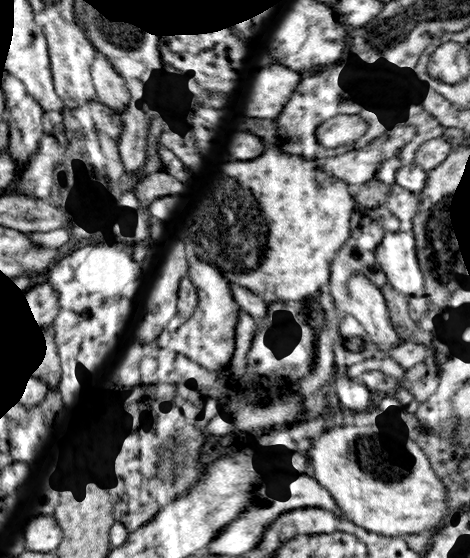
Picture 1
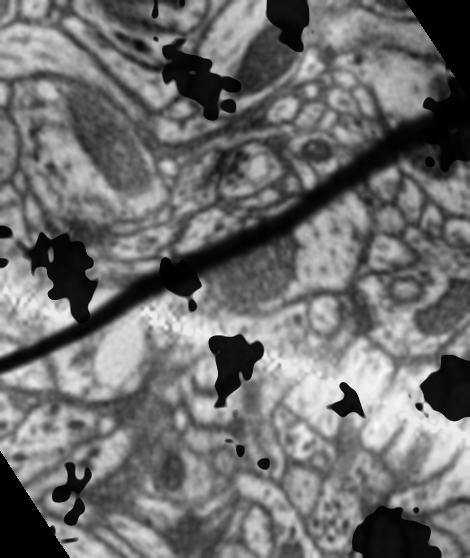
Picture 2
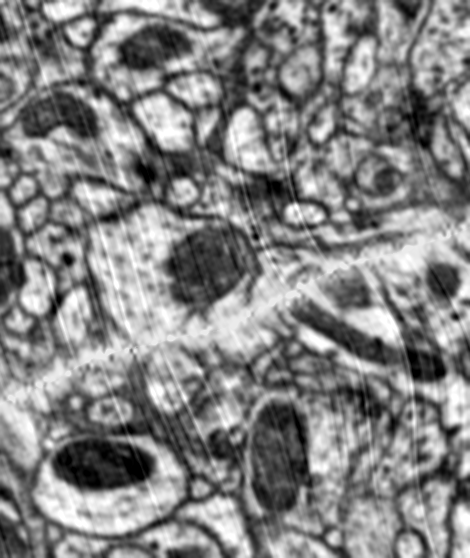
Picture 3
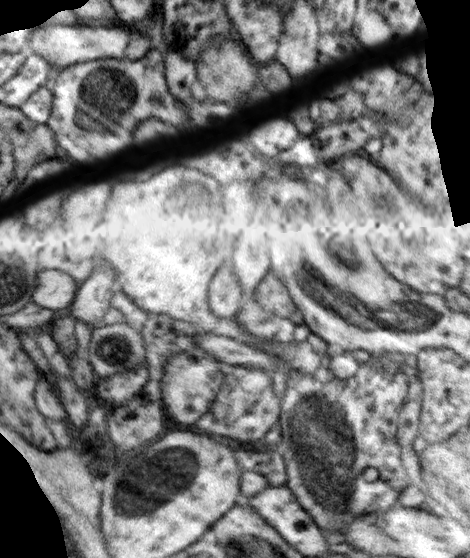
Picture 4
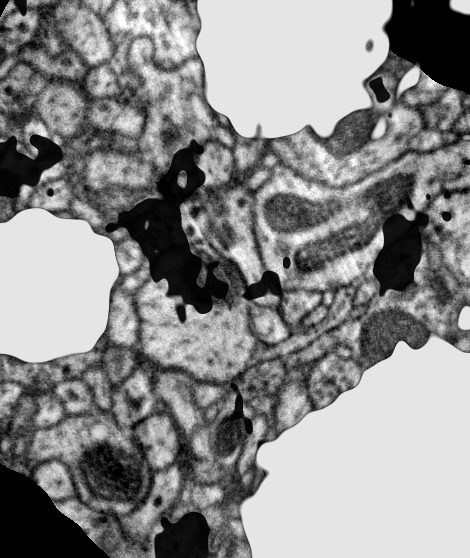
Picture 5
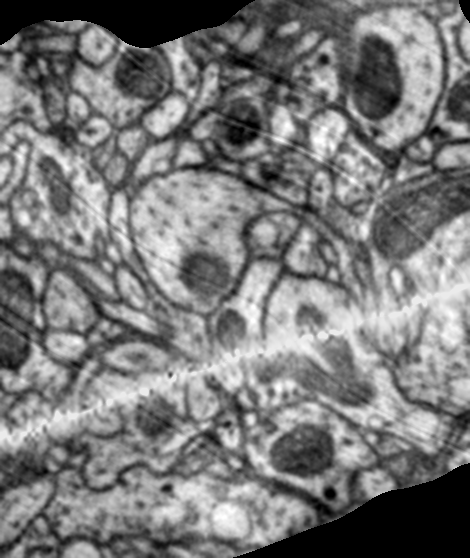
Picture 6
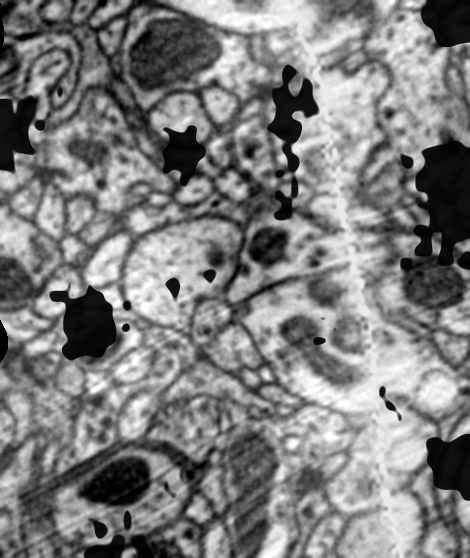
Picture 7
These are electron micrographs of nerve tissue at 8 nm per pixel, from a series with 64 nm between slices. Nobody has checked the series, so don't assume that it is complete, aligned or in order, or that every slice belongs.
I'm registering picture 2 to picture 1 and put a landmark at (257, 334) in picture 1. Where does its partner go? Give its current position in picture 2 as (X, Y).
(243, 201)

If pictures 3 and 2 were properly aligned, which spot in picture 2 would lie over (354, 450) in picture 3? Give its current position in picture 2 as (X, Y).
(50, 193)

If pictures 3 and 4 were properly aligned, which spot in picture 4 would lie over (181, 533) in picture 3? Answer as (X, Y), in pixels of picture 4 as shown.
(239, 527)

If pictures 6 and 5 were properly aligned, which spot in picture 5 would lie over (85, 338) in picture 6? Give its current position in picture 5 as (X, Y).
(74, 207)

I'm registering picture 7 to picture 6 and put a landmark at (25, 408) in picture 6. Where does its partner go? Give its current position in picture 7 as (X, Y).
(275, 47)

